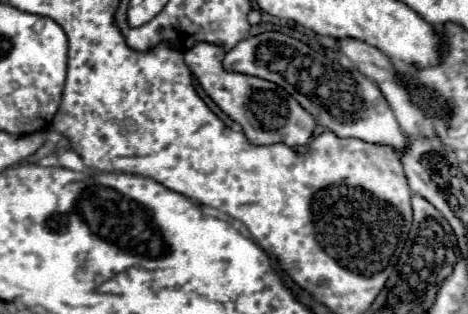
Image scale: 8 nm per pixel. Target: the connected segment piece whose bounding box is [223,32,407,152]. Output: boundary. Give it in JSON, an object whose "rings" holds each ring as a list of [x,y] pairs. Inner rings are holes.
{"rings":[[[263,32],[257,36],[249,36],[241,42],[237,42],[223,58],[223,68],[229,72],[241,72],[241,74],[249,74],[249,76],[257,76],[263,80],[269,80],[277,86],[281,86],[283,90],[287,90],[307,112],[313,114],[313,118],[317,120],[317,124],[333,130],[337,136],[341,138],[359,138],[365,142],[373,142],[373,144],[389,144],[393,146],[397,152],[401,152],[407,146],[407,138],[405,132],[399,128],[393,110],[389,108],[385,96],[381,94],[381,90],[369,80],[365,78],[359,70],[355,68],[343,68],[337,58],[329,58],[325,54],[315,52],[311,46],[281,34],[281,32]]]}

